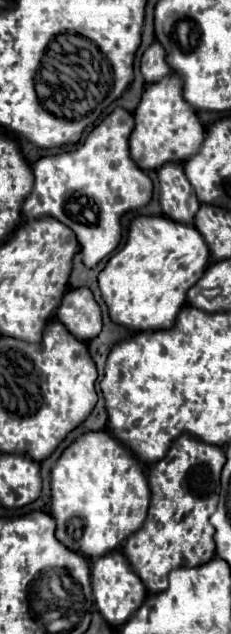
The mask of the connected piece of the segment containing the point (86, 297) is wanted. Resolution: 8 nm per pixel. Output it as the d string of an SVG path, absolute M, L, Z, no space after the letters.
M71 288L57 310L57 320L81 342L89 342L101 332L101 310L89 288Z

